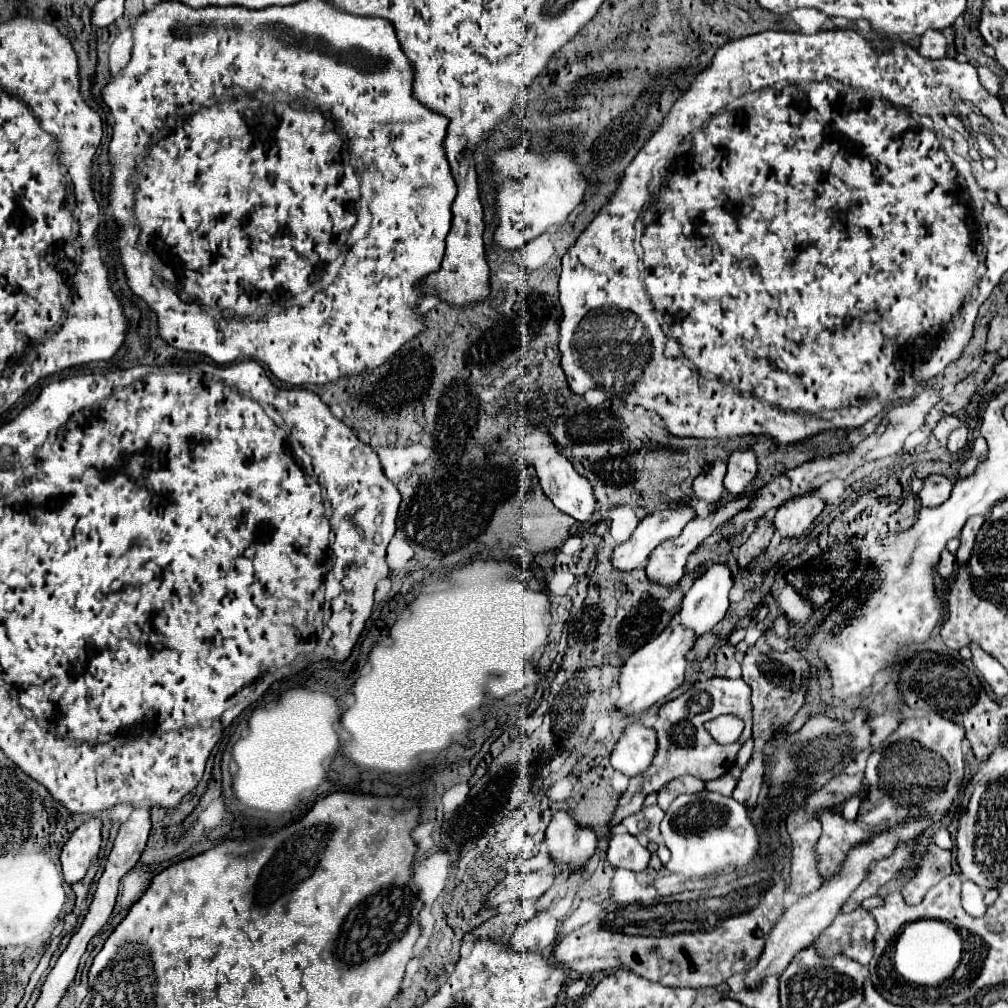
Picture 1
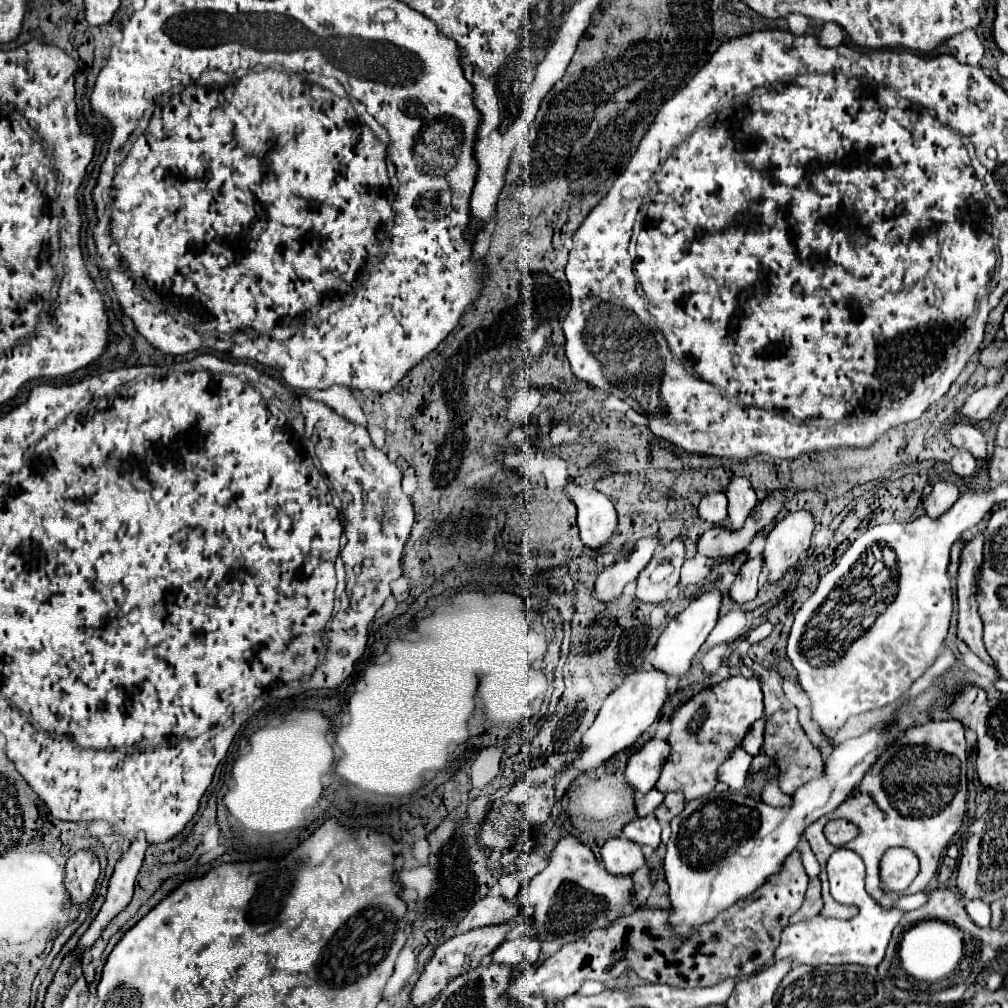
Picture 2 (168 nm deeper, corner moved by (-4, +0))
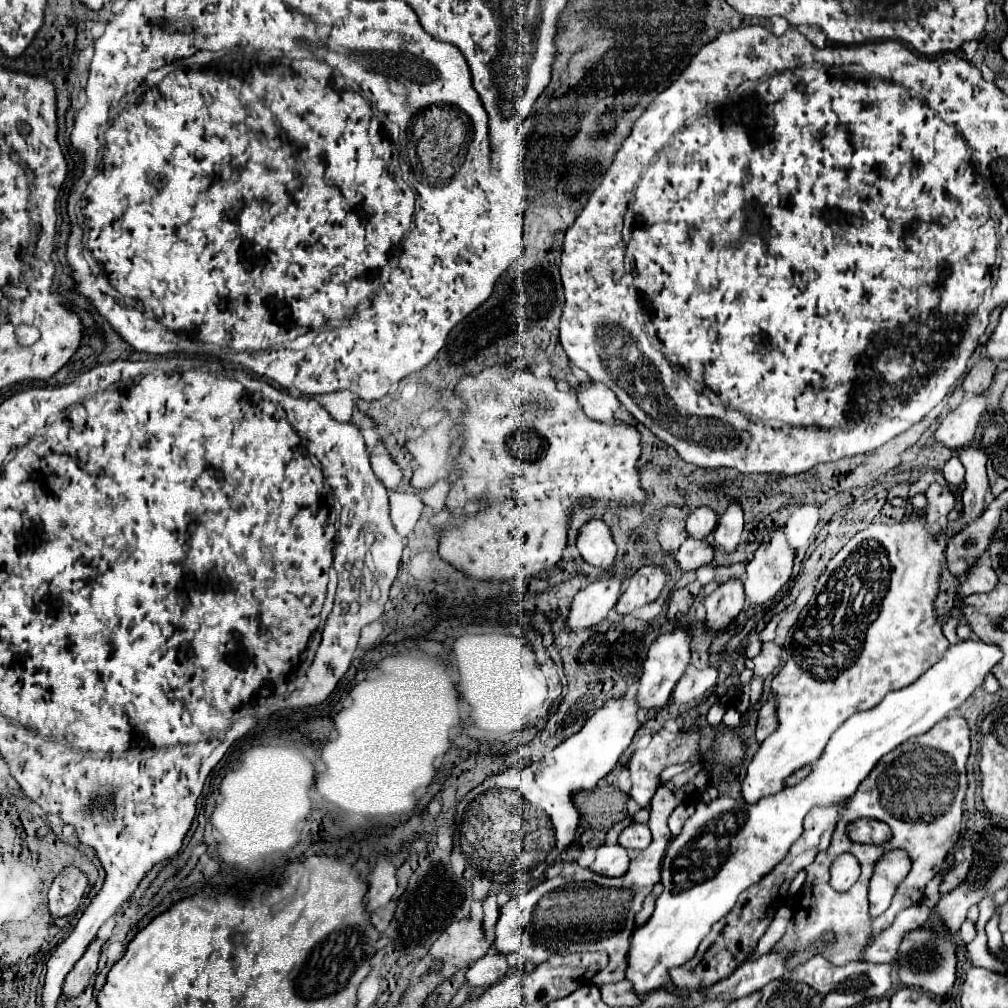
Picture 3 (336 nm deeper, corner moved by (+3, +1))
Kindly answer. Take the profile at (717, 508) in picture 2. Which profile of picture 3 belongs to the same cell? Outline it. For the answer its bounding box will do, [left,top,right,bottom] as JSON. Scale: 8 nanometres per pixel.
[687,506,717,540]

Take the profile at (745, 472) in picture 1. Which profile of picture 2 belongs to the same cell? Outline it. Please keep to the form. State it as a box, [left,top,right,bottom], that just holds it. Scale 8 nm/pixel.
[726,477,758,531]

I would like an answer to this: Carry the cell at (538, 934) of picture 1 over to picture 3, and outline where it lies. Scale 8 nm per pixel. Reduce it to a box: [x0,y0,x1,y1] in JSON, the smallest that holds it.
[467,952,509,988]

